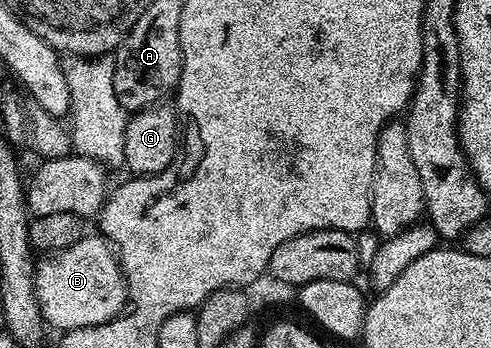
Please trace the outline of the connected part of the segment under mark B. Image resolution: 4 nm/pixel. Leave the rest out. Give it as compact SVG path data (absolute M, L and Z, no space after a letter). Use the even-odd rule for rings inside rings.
M85 235L70 247L49 252L48 261L35 262L36 302L40 304L41 318L47 324L49 321L56 331L105 325L121 316L125 308L125 278L108 243L101 236L95 236Z

